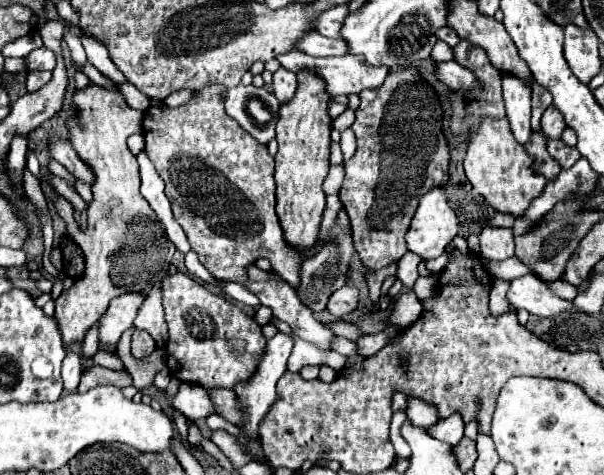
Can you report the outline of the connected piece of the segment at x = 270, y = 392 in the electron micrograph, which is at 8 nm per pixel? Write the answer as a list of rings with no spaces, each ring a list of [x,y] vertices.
[[[277,333],[267,341],[265,357],[255,371],[255,377],[235,389],[241,405],[247,409],[247,427],[243,427],[245,437],[259,437],[257,425],[259,417],[267,413],[271,401],[275,401],[275,385],[287,369],[287,359],[293,349],[293,337],[287,333]]]

